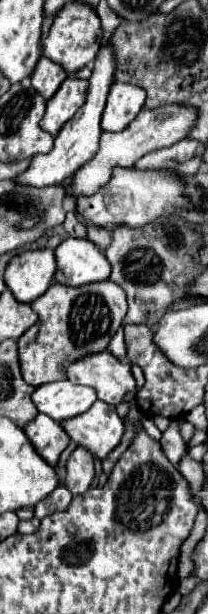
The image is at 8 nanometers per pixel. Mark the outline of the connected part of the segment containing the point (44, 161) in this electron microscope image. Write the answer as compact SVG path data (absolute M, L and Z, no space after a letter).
M102 39L100 51L94 59L94 69L90 77L90 87L88 87L88 97L82 109L60 129L60 133L54 139L54 149L46 155L36 155L22 175L16 177L18 183L22 185L34 185L34 187L46 187L46 185L60 185L66 177L76 173L84 163L88 163L96 151L98 151L98 137L102 133L100 129L100 117L106 105L106 97L110 93L110 85L114 83L114 73L116 73L116 57L114 57L114 45L110 39Z

